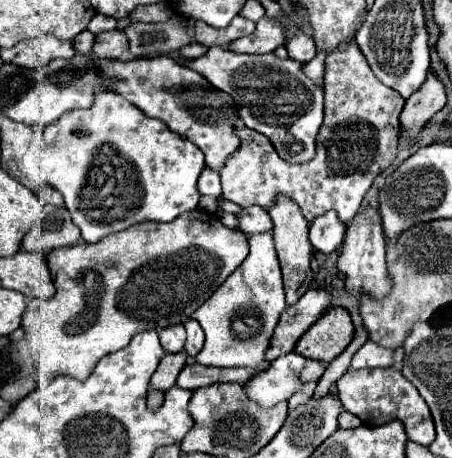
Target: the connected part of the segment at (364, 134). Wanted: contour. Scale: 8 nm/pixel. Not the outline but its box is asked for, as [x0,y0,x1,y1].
[219,41,405,223]

